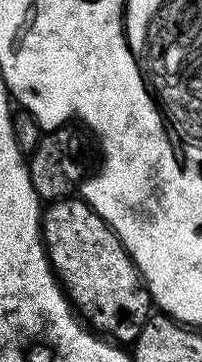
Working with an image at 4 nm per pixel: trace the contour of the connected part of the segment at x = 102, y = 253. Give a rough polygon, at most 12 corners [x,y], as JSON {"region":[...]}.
{"region":[[82,199],[41,213],[61,291],[122,346],[152,297],[122,240]]}

